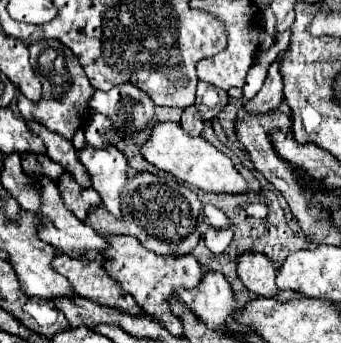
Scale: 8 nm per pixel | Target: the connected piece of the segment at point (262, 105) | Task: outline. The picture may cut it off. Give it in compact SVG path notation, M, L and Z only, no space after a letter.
M278 60L270 66L268 78L260 92L246 104L246 114L266 114L266 110L278 110L282 102L282 76L278 70Z

